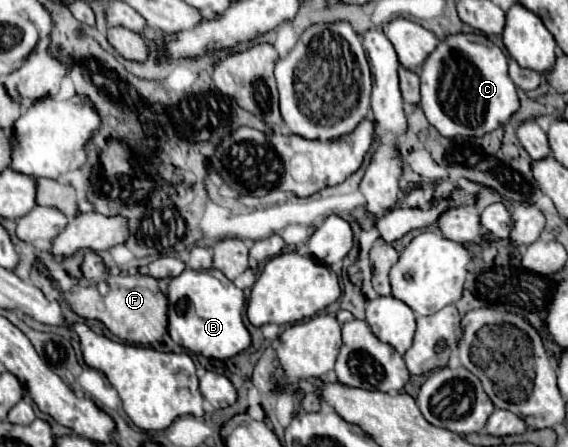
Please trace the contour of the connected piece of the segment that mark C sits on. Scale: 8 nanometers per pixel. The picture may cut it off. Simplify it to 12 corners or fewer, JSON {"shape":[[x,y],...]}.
{"shape":[[485,34],[445,36],[419,74],[447,138],[519,110],[507,56]]}

